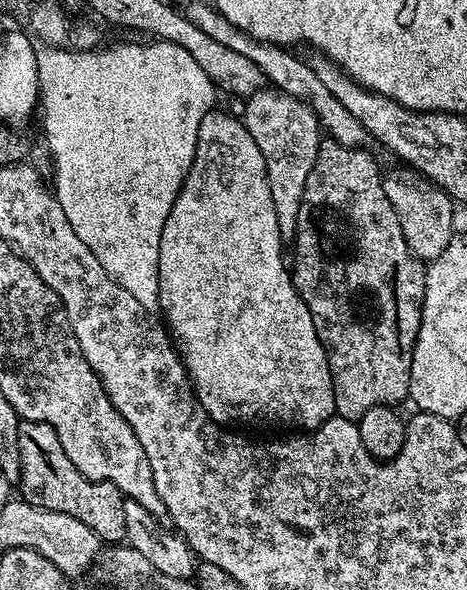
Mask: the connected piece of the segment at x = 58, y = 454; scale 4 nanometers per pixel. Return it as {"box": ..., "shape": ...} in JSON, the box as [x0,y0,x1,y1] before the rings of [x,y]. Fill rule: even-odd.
{"box":[17,420,126,543],"shape":[[[20,420],[19,430],[17,431],[17,447],[21,451],[21,471],[17,488],[20,489],[22,500],[30,505],[36,505],[49,511],[61,511],[61,515],[73,515],[73,519],[81,519],[89,531],[93,531],[99,536],[100,542],[119,543],[126,538],[125,531],[125,498],[121,490],[113,487],[113,483],[108,481],[91,481],[65,455],[65,447],[61,447],[61,439],[57,439],[57,431],[45,423],[36,421]]]}

